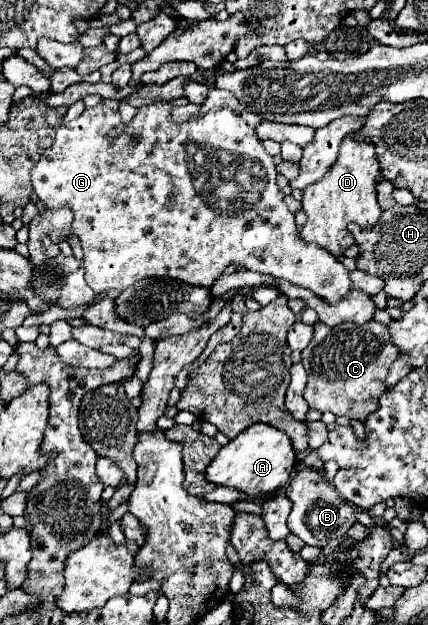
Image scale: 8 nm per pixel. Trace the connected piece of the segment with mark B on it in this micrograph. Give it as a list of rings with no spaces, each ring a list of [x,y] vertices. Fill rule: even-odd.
[[[301,469],[301,471],[293,473],[293,477],[285,489],[285,497],[289,497],[289,501],[293,503],[287,525],[289,525],[291,533],[295,533],[305,545],[325,547],[329,541],[343,537],[347,533],[347,529],[355,525],[355,515],[359,509],[349,505],[337,493],[337,489],[333,489],[333,483],[325,479],[323,471]]]

